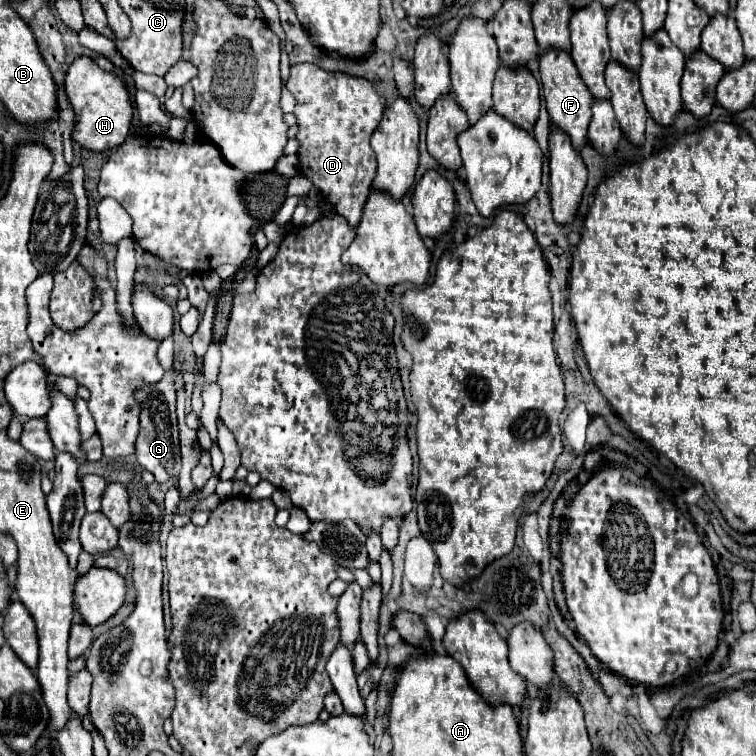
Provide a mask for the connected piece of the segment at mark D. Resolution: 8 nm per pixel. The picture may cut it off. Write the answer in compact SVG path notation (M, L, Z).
M313 63L291 65L287 89L297 99L293 115L299 127L297 157L301 173L313 181L335 211L355 229L377 175L377 161L369 139L383 117L383 103L365 77L325 71Z

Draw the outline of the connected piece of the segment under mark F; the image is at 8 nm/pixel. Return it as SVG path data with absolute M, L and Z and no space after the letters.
M549 49L549 53L539 55L539 73L543 83L543 93L547 101L547 111L551 117L551 123L563 131L569 133L573 147L579 149L587 141L587 127L591 121L591 99L585 81L581 79L573 57L563 49Z

